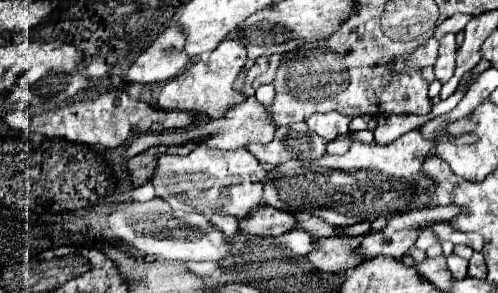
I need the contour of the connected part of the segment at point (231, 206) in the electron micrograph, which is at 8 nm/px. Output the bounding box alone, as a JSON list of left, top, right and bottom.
[152,144,268,218]

